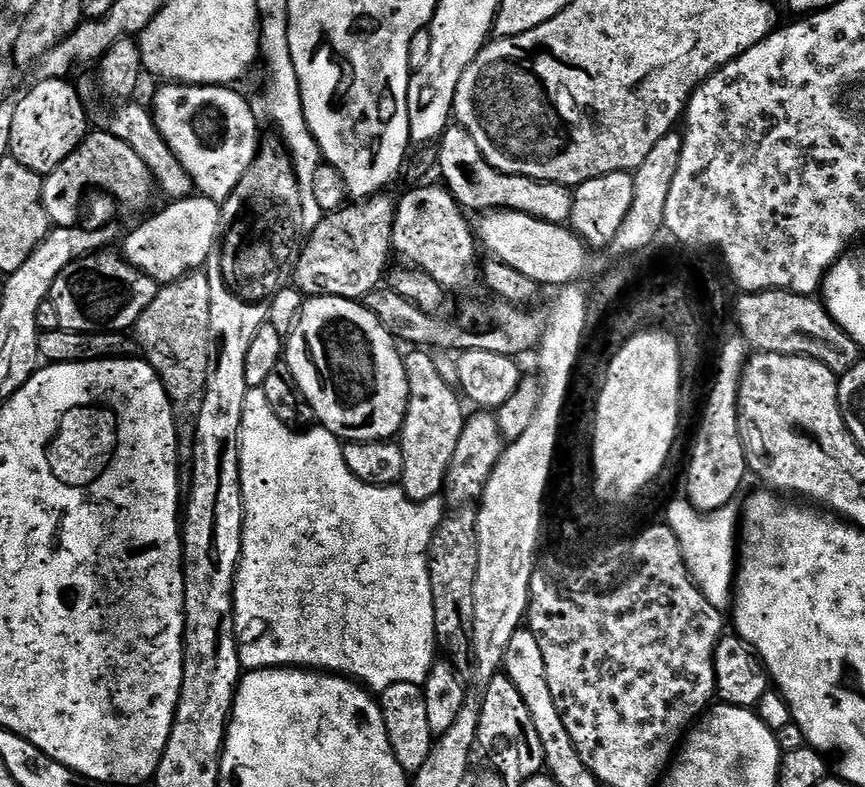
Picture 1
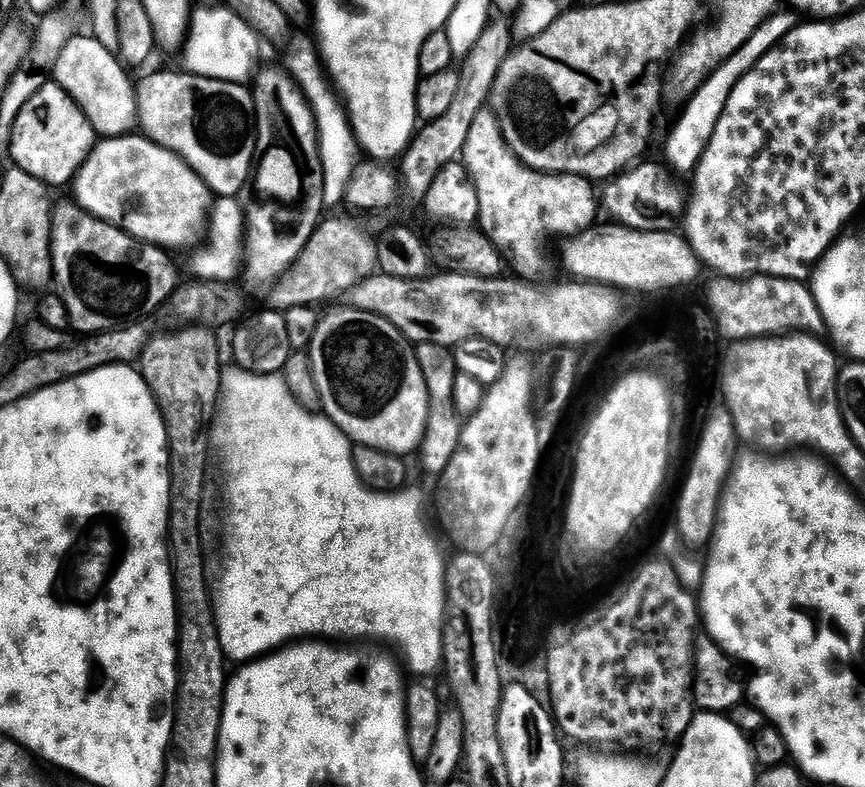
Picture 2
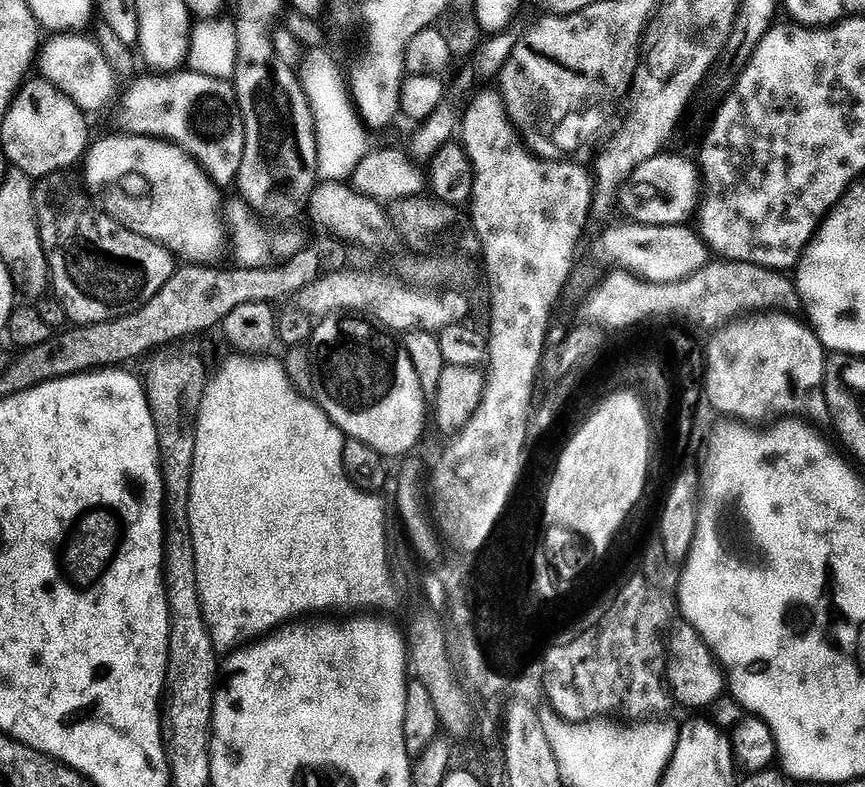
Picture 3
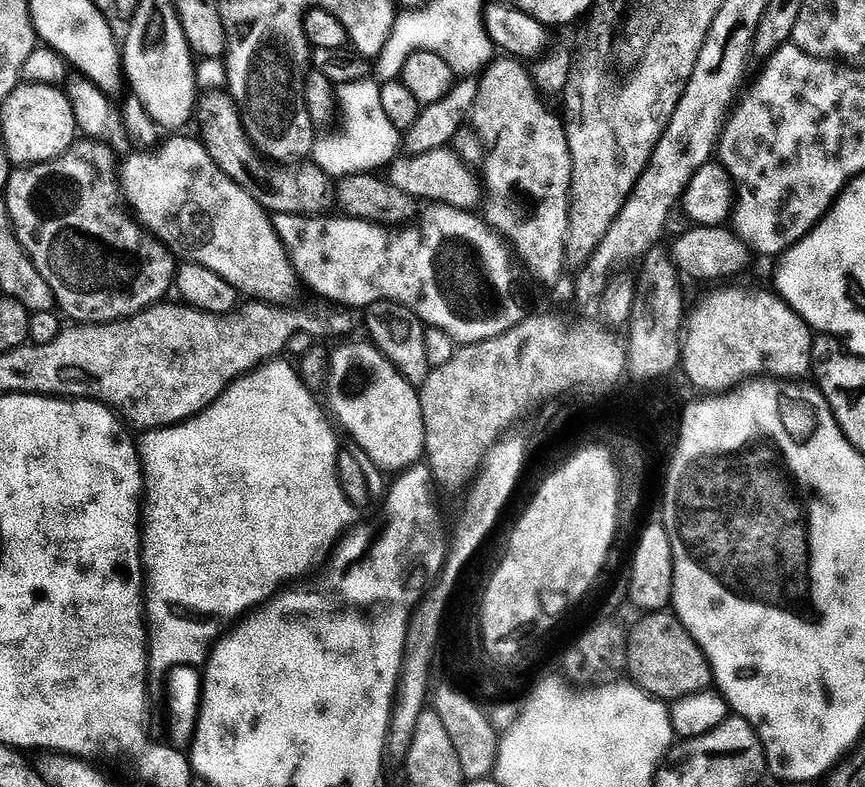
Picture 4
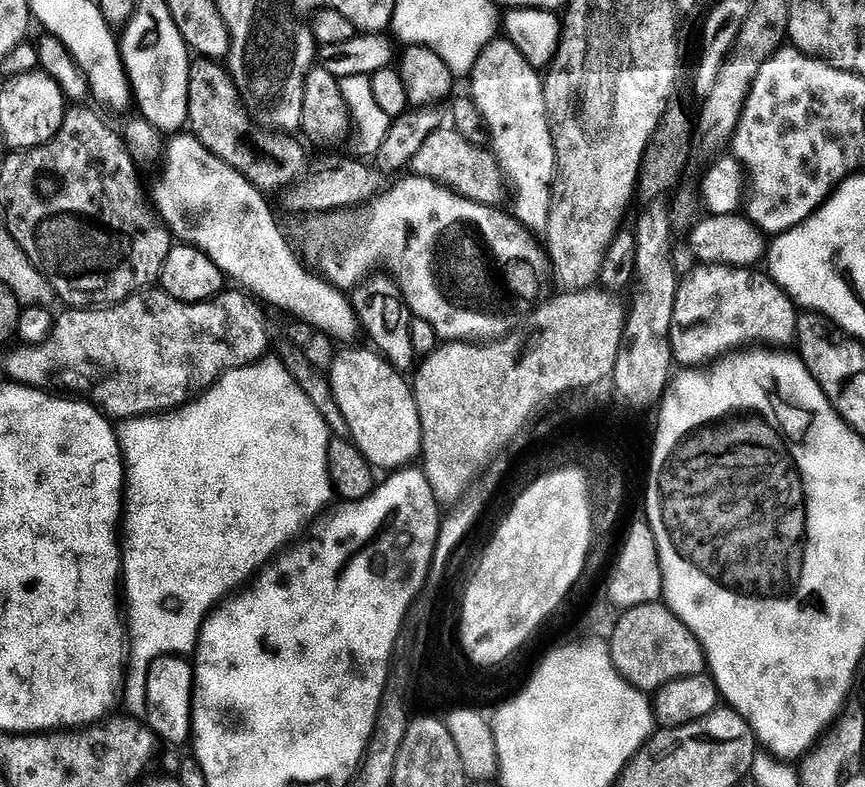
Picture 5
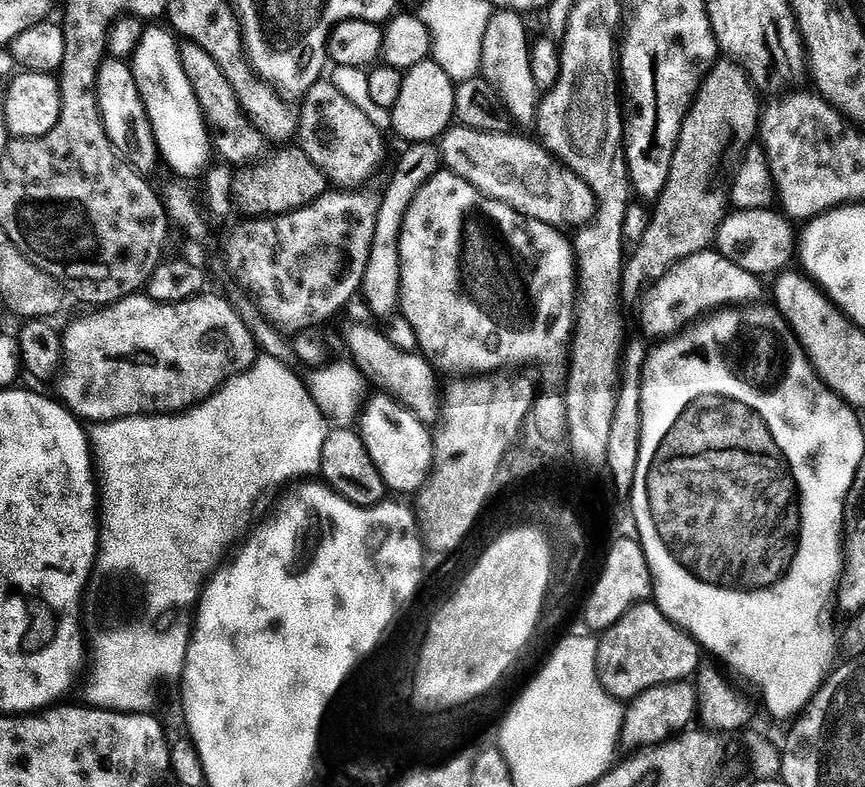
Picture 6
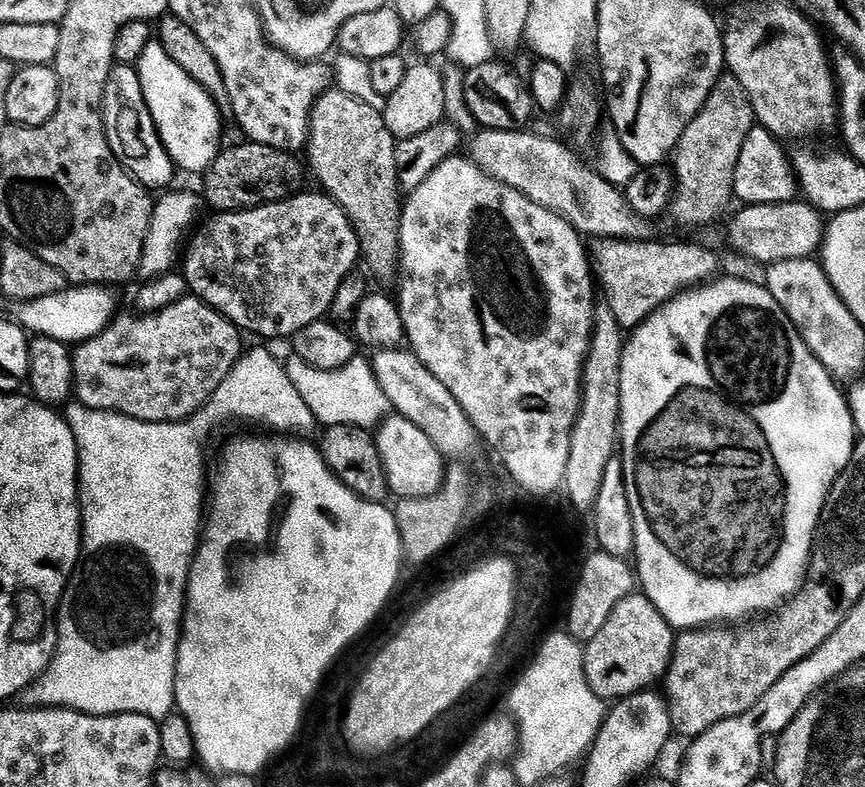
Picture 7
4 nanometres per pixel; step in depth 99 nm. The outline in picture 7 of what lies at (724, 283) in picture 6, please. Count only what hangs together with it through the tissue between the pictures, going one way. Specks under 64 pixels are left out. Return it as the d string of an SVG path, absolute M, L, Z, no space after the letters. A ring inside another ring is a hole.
M601 239L597 243L600 245L594 252L594 272L602 292L604 287L608 295L606 305L625 330L634 330L673 296L711 281L719 273L719 258L700 244L654 243L621 239Z

